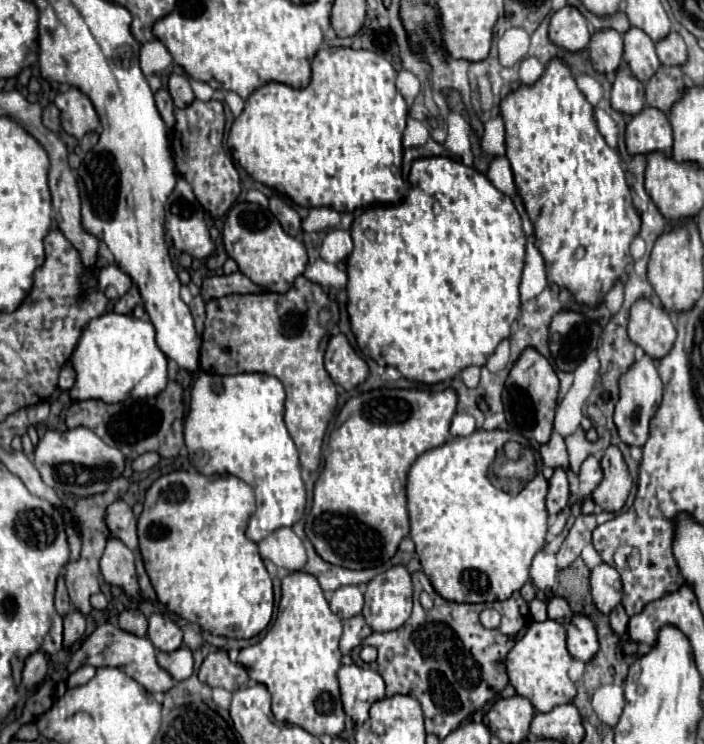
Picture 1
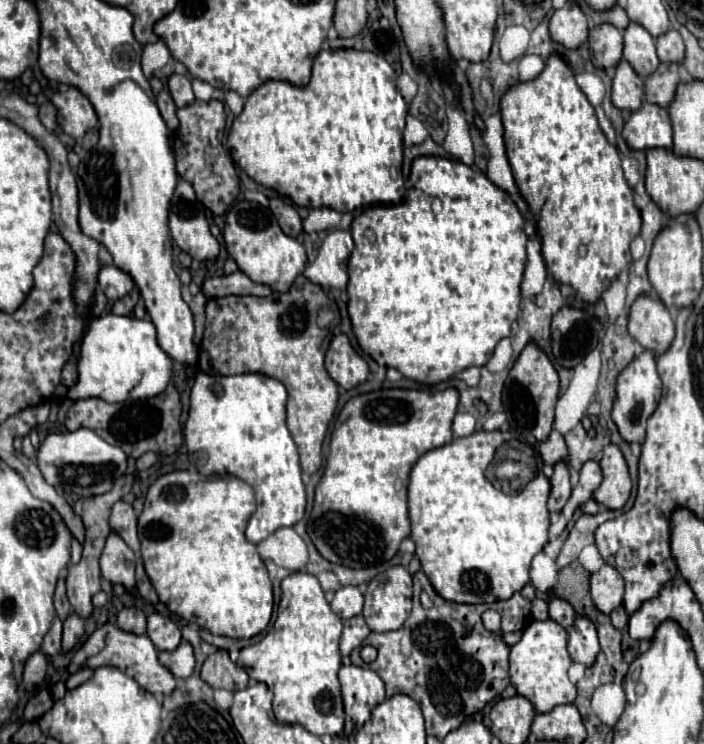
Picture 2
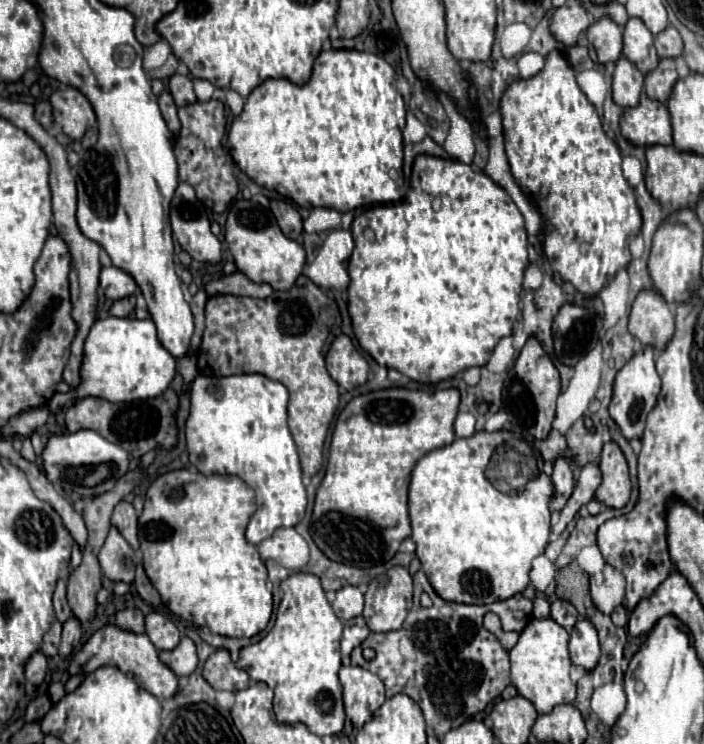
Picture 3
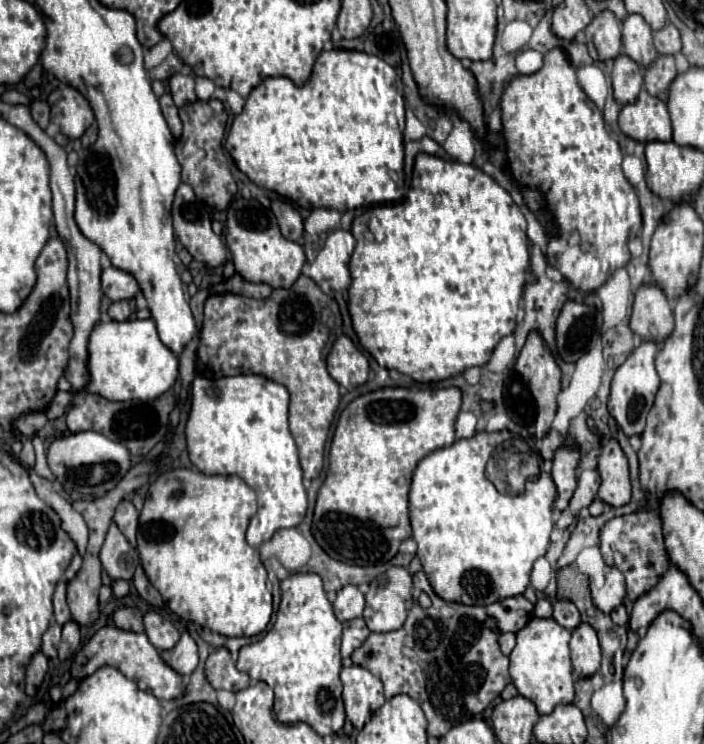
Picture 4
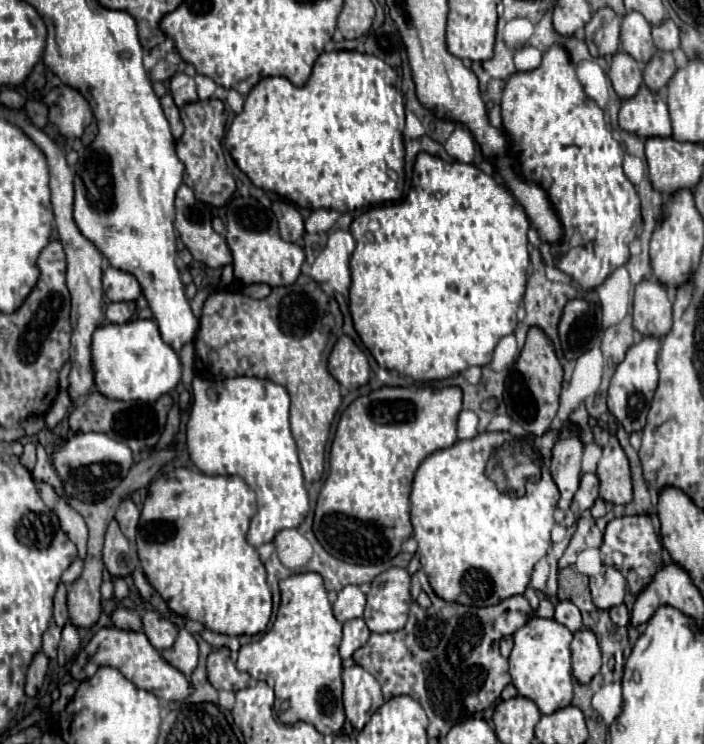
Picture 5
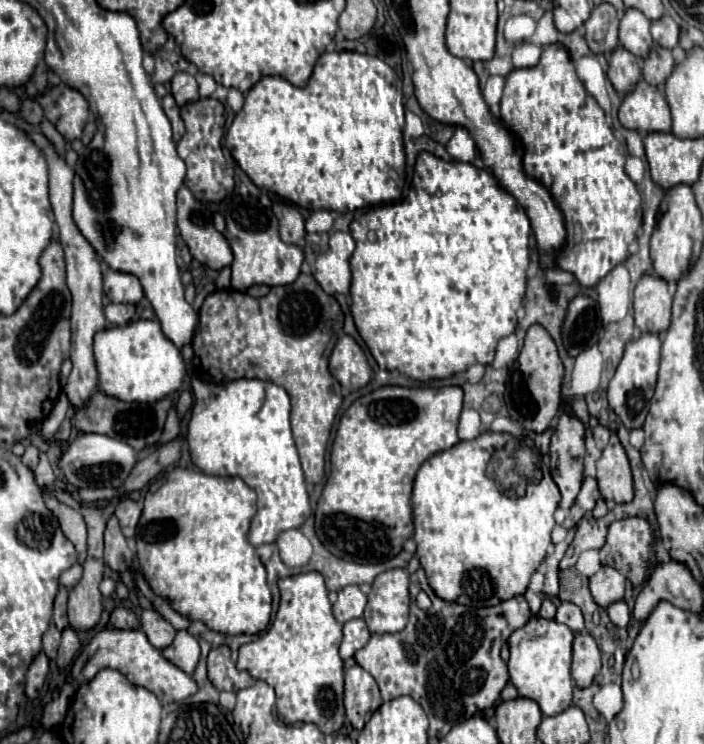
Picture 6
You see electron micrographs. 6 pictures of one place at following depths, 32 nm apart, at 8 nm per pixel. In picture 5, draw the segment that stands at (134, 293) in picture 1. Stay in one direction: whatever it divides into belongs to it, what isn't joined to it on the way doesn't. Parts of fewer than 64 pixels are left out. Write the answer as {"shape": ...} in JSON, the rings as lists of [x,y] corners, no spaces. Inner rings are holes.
{"shape":[[[114,302],[106,310],[108,320],[116,322],[116,324],[128,322],[132,318],[132,314],[134,314],[134,302]]]}

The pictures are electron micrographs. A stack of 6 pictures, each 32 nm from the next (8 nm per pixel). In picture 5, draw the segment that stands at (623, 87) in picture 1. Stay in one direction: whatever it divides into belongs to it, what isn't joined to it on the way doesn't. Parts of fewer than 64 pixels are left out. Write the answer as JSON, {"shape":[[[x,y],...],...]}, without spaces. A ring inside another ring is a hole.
{"shape":[[[618,52],[612,58],[612,68],[608,72],[614,92],[624,100],[624,98],[632,98],[632,94],[636,94],[636,90],[640,90],[642,86],[642,66],[626,52]]]}

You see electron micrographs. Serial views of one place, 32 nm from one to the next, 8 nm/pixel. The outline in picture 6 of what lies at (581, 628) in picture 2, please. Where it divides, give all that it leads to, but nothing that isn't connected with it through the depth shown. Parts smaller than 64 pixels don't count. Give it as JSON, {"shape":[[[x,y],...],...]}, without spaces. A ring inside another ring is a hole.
{"shape":[[[576,634],[572,648],[572,678],[578,686],[590,686],[600,672],[600,648],[590,634]]]}

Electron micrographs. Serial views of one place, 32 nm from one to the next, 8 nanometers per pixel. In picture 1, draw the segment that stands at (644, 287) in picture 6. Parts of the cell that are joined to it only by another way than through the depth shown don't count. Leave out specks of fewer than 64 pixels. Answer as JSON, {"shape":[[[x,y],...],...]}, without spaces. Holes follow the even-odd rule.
{"shape":[[[638,300],[630,308],[628,338],[636,342],[652,360],[664,358],[676,342],[676,328],[670,320],[670,314],[662,310],[654,300]]]}

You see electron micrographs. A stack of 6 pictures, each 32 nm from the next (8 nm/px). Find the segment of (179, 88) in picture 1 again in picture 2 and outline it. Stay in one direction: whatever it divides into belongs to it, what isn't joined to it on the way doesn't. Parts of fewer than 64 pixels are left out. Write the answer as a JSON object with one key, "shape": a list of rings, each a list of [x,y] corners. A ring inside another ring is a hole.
{"shape":[[[172,74],[170,80],[168,80],[168,88],[170,88],[170,94],[174,98],[174,104],[178,108],[184,108],[184,106],[188,106],[188,104],[194,102],[194,92],[192,92],[190,78],[188,76]]]}

